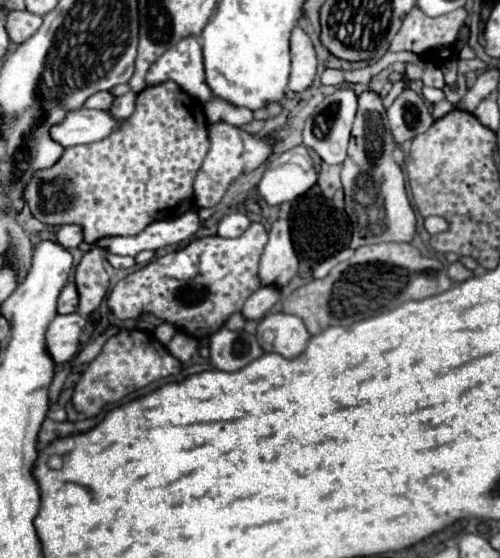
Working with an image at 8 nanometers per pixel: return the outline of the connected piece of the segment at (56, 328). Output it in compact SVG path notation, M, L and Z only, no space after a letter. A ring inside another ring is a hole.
M77 312L57 314L47 328L47 350L55 364L69 362L79 350L79 334L85 326L85 318Z

